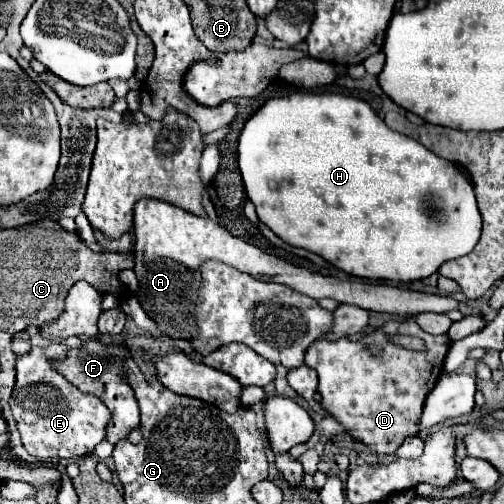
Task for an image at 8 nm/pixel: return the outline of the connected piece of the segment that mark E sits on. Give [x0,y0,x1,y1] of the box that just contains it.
[9,343,111,459]

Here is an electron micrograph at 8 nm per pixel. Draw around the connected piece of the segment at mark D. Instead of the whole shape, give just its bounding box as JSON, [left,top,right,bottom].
[305,319,451,455]

